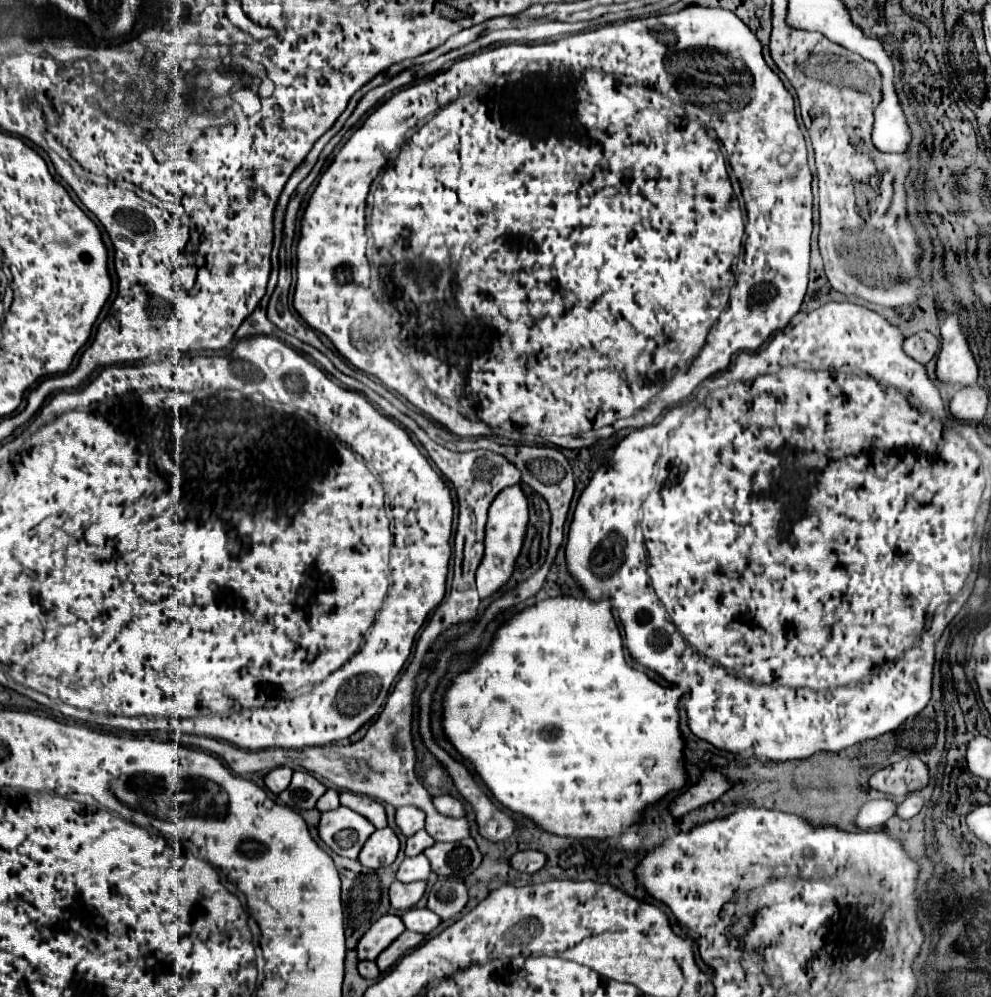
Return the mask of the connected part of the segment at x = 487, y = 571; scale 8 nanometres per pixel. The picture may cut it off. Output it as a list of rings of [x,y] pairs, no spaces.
[[[513,485],[509,489],[503,489],[493,505],[489,507],[489,521],[487,521],[487,531],[485,531],[485,555],[481,565],[477,567],[477,589],[479,597],[487,599],[493,593],[497,593],[513,575],[515,561],[519,557],[525,533],[527,533],[527,523],[529,523],[529,503],[525,493],[521,491],[519,485]]]

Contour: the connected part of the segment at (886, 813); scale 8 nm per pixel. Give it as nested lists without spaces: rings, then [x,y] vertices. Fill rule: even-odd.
[[[889,797],[869,801],[861,807],[859,815],[855,817],[855,825],[857,825],[857,829],[881,827],[887,819],[891,819],[897,813],[897,807],[899,807],[899,803]]]

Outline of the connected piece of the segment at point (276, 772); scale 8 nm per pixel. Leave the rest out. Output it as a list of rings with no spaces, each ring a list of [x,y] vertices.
[[[281,767],[281,769],[273,769],[265,775],[265,785],[273,791],[273,793],[281,793],[283,789],[287,789],[287,785],[291,783],[291,775],[293,769],[291,767]]]

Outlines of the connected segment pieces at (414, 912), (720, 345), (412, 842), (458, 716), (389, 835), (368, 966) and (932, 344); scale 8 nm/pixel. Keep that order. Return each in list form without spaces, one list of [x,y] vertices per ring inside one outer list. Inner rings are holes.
[[[409,909],[401,915],[401,919],[409,931],[417,931],[417,933],[425,933],[425,935],[431,933],[441,923],[441,917],[437,917],[429,909]]]
[[[693,5],[693,7],[687,7],[687,9],[683,9],[683,11],[679,11],[679,13],[669,13],[669,15],[653,15],[653,17],[645,17],[645,19],[633,19],[633,21],[625,21],[625,23],[621,23],[621,25],[619,25],[619,23],[613,23],[613,25],[605,25],[605,27],[601,27],[601,29],[597,29],[597,31],[591,31],[591,33],[583,33],[583,35],[571,35],[571,37],[565,37],[565,38],[563,38],[563,39],[560,39],[560,40],[558,40],[558,41],[556,41],[556,42],[553,42],[553,43],[547,43],[547,44],[541,44],[541,43],[539,43],[539,45],[519,45],[519,43],[511,43],[511,45],[501,45],[501,47],[497,47],[497,49],[487,49],[487,51],[481,51],[481,53],[475,53],[475,55],[471,55],[471,57],[467,57],[467,59],[461,59],[461,61],[457,61],[457,63],[455,63],[455,65],[453,65],[453,67],[451,67],[451,69],[447,69],[447,71],[441,71],[441,73],[437,73],[437,75],[433,75],[433,77],[427,77],[427,79],[423,79],[423,81],[421,81],[421,83],[417,83],[417,85],[411,85],[411,87],[407,87],[407,89],[403,89],[403,91],[399,91],[399,93],[395,93],[395,95],[393,95],[393,97],[389,97],[389,99],[387,99],[387,101],[385,101],[385,103],[381,103],[381,105],[379,105],[379,107],[377,107],[377,109],[375,109],[375,111],[373,111],[373,113],[371,113],[371,115],[369,115],[369,117],[367,117],[367,119],[365,119],[365,123],[363,123],[363,125],[361,125],[361,127],[359,127],[359,129],[357,129],[357,131],[355,131],[355,133],[353,133],[353,135],[351,135],[351,139],[349,139],[349,141],[347,141],[347,143],[345,143],[345,145],[343,145],[343,147],[341,147],[341,151],[339,151],[339,153],[337,153],[337,155],[335,155],[335,159],[333,159],[333,163],[331,163],[331,165],[329,165],[329,167],[327,167],[327,171],[325,171],[325,173],[323,173],[323,175],[321,175],[321,179],[319,179],[319,183],[317,183],[317,187],[315,187],[315,191],[313,191],[313,195],[311,195],[311,199],[309,199],[309,205],[307,205],[307,209],[305,209],[305,215],[303,215],[303,221],[301,221],[301,239],[299,239],[299,245],[297,245],[297,285],[295,285],[295,297],[293,297],[293,305],[295,305],[295,309],[297,309],[297,313],[299,313],[299,315],[301,315],[301,317],[303,317],[303,321],[305,321],[305,323],[307,323],[307,325],[309,325],[309,327],[311,327],[311,329],[315,329],[315,331],[319,331],[319,333],[323,333],[323,335],[327,335],[327,337],[329,337],[329,339],[331,339],[331,341],[333,341],[333,345],[335,345],[335,347],[337,347],[337,351],[339,351],[339,353],[341,353],[341,355],[343,355],[343,357],[345,357],[345,359],[347,359],[347,361],[349,361],[349,363],[351,363],[351,365],[353,365],[353,367],[357,367],[357,369],[359,369],[359,371],[365,371],[365,373],[369,373],[369,375],[373,375],[373,377],[377,377],[377,379],[379,379],[379,381],[383,381],[383,385],[385,385],[385,387],[387,387],[387,389],[393,389],[393,391],[397,391],[397,393],[399,393],[399,395],[403,395],[403,397],[405,397],[405,399],[407,399],[407,401],[409,401],[409,403],[413,403],[413,405],[415,405],[415,407],[417,407],[417,409],[419,409],[419,411],[423,411],[423,413],[425,413],[425,415],[429,415],[429,417],[433,417],[433,419],[435,419],[435,421],[439,421],[439,423],[441,423],[441,425],[443,425],[443,427],[447,427],[447,429],[449,429],[449,431],[451,431],[451,433],[453,433],[453,435],[457,435],[457,437],[483,437],[483,435],[485,435],[485,437],[487,437],[487,435],[493,435],[493,433],[495,433],[495,435],[499,435],[499,437],[505,437],[505,439],[511,439],[511,441],[531,441],[531,439],[533,439],[533,437],[545,437],[545,435],[583,435],[583,433],[587,433],[587,431],[591,431],[591,429],[599,429],[599,427],[605,427],[605,425],[613,425],[613,423],[615,423],[615,421],[617,421],[617,419],[625,419],[625,417],[631,417],[631,415],[635,415],[635,413],[637,413],[637,411],[639,411],[639,409],[641,409],[641,407],[645,407],[645,405],[647,405],[647,403],[649,403],[649,405],[647,405],[647,407],[645,407],[645,409],[643,409],[643,413],[641,413],[641,415],[637,415],[637,421],[639,421],[639,417],[643,417],[643,425],[649,425],[649,423],[653,423],[653,419],[655,419],[655,417],[657,417],[657,415],[659,415],[659,413],[661,413],[661,411],[663,411],[663,409],[665,409],[665,407],[667,407],[667,405],[671,405],[671,403],[677,403],[677,404],[675,404],[675,405],[673,405],[673,416],[675,416],[675,417],[677,417],[677,416],[678,416],[678,422],[681,422],[681,417],[685,417],[685,414],[686,414],[686,412],[688,412],[688,411],[686,411],[686,407],[687,407],[687,406],[686,406],[686,405],[688,405],[688,404],[689,404],[689,403],[690,403],[690,401],[689,401],[689,400],[690,400],[690,396],[689,396],[689,397],[688,397],[688,398],[686,398],[686,399],[685,399],[685,397],[687,397],[687,395],[691,395],[691,391],[693,391],[693,389],[695,389],[695,387],[697,387],[697,385],[699,385],[699,383],[701,383],[701,381],[705,381],[705,379],[707,379],[707,377],[711,377],[711,375],[713,375],[713,373],[717,373],[717,371],[723,371],[723,369],[727,369],[727,365],[729,365],[729,363],[731,363],[731,357],[733,357],[733,353],[737,353],[737,351],[739,351],[739,349],[741,349],[741,351],[743,351],[743,349],[747,349],[747,351],[753,351],[753,349],[757,349],[757,347],[761,347],[761,343],[765,343],[765,339],[767,339],[767,337],[769,337],[769,335],[771,335],[771,333],[773,333],[773,331],[779,331],[779,329],[783,329],[783,327],[785,327],[785,325],[787,325],[787,323],[789,323],[789,319],[791,319],[791,317],[793,317],[793,315],[795,315],[795,313],[797,313],[797,311],[799,311],[799,307],[801,307],[801,303],[803,303],[803,297],[805,297],[805,291],[807,291],[807,285],[808,285],[808,273],[809,273],[809,265],[810,265],[810,252],[811,252],[811,249],[810,249],[810,241],[811,241],[811,234],[812,234],[812,229],[813,229],[813,221],[812,221],[812,217],[813,217],[813,210],[812,210],[812,209],[813,209],[813,193],[812,193],[812,187],[811,187],[811,181],[813,181],[813,177],[811,177],[811,171],[810,171],[810,169],[809,169],[809,165],[807,165],[807,147],[805,147],[805,139],[803,139],[803,133],[801,133],[801,129],[799,129],[799,125],[797,125],[797,119],[795,119],[795,101],[793,101],[793,97],[791,97],[791,93],[789,93],[789,91],[787,91],[787,89],[785,89],[785,85],[783,85],[783,83],[781,83],[781,79],[779,79],[779,77],[777,77],[777,75],[775,75],[775,73],[773,73],[773,71],[771,71],[771,69],[769,69],[769,67],[767,67],[767,63],[765,63],[765,59],[763,59],[763,55],[761,55],[761,43],[759,43],[759,41],[757,41],[757,37],[755,37],[755,35],[753,35],[753,33],[751,33],[751,29],[749,29],[749,27],[747,27],[747,25],[745,25],[745,23],[743,23],[743,21],[741,21],[741,19],[739,19],[739,17],[737,17],[737,15],[735,15],[735,13],[731,13],[731,11],[725,11],[725,9],[705,9],[705,7],[697,7],[697,5]],[[697,111],[727,111],[727,113],[713,113],[713,117],[709,117],[709,125],[707,125],[707,127],[706,127],[706,126],[705,126],[705,125],[704,125],[704,126],[701,126],[701,121],[697,121]],[[521,133],[525,133],[525,193],[521,193]],[[727,163],[729,163],[729,167],[731,167],[731,173],[733,173],[733,175],[735,175],[735,179],[737,179],[737,181],[739,181],[739,185],[741,185],[741,193],[743,193],[743,199],[745,199],[745,211],[747,211],[747,225],[743,225],[743,213],[741,213],[741,209],[739,209],[739,201],[737,201],[737,197],[735,197],[735,193],[733,193],[733,189],[731,189],[731,181],[729,181],[729,173],[727,173]],[[365,229],[369,229],[369,231],[371,231],[371,235],[373,235],[373,251],[369,251],[369,249],[367,249],[367,241],[369,241],[369,235],[367,235],[367,233],[365,233]],[[743,233],[745,233],[745,271],[743,271],[743,273],[741,273],[741,275],[739,275],[739,277],[737,277],[737,285],[735,285],[735,287],[733,287],[733,281],[735,281],[735,275],[733,275],[733,273],[735,273],[735,267],[737,267],[737,265],[735,265],[735,263],[737,263],[737,257],[739,257],[739,253],[741,253],[741,239],[743,239]],[[671,377],[673,377],[673,383],[671,383],[671,385],[669,385],[669,387],[671,387],[671,389],[663,389],[663,387],[665,387],[665,383],[667,383],[667,381],[669,381],[669,379],[671,379]],[[509,381],[513,381],[513,401],[509,401]],[[435,393],[437,393],[437,395],[439,395],[439,397],[441,397],[441,399],[447,399],[447,401],[451,401],[451,403],[453,403],[453,405],[457,405],[457,407],[459,407],[459,411],[461,411],[461,413],[463,413],[463,415],[467,415],[467,417],[461,417],[461,413],[457,413],[457,411],[455,411],[455,409],[449,409],[449,407],[447,407],[447,405],[445,405],[445,403],[441,403],[441,401],[439,401],[439,399],[437,399],[437,395],[435,395]],[[471,417],[479,417],[479,419],[483,419],[483,421],[479,421],[479,423],[489,423],[489,425],[487,425],[487,427],[477,427],[477,421],[473,421],[473,419],[471,419]]]
[[[417,831],[413,837],[407,839],[407,847],[405,847],[405,855],[407,857],[415,857],[419,853],[423,853],[427,847],[435,845],[433,837],[429,837],[427,831]]]
[[[555,597],[555,599],[545,599],[533,607],[527,607],[525,611],[509,619],[497,631],[489,651],[477,661],[477,665],[461,673],[453,681],[445,697],[443,729],[449,741],[455,745],[455,749],[473,763],[479,777],[491,789],[495,799],[501,801],[505,807],[509,807],[515,813],[523,813],[525,817],[533,819],[541,829],[555,835],[569,835],[575,839],[587,839],[587,837],[605,839],[605,837],[615,837],[629,825],[641,821],[641,811],[647,805],[657,803],[665,793],[677,791],[687,783],[687,775],[683,769],[683,739],[679,731],[679,713],[677,713],[677,703],[681,695],[683,695],[681,689],[661,687],[659,683],[651,681],[645,673],[629,667],[629,663],[623,657],[623,643],[621,643],[617,623],[611,615],[609,601]]]
[[[391,827],[385,829],[377,829],[377,833],[373,833],[363,851],[359,853],[359,861],[361,865],[369,867],[369,869],[379,869],[381,865],[391,865],[397,859],[399,853],[399,837],[395,835],[395,831]]]
[[[361,961],[361,963],[359,963],[359,973],[361,973],[365,979],[377,979],[381,971],[377,969],[377,963],[375,963],[375,961]]]
[[[921,331],[905,339],[905,353],[919,363],[929,363],[939,349],[939,339],[933,333]]]

